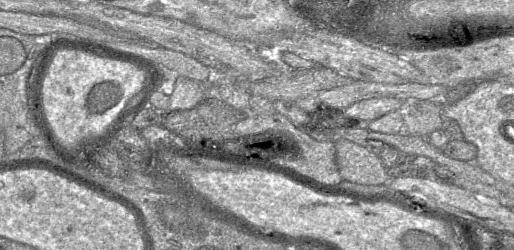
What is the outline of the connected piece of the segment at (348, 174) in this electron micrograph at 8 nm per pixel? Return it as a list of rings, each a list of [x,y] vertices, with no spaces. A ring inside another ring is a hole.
[[[335,139],[336,163],[343,180],[380,185],[388,181],[388,172],[384,167],[380,152],[383,146],[390,146],[378,140],[368,143],[372,149],[347,139]]]

